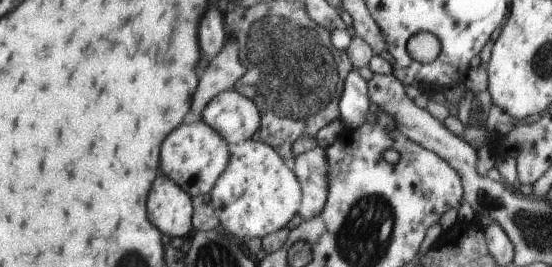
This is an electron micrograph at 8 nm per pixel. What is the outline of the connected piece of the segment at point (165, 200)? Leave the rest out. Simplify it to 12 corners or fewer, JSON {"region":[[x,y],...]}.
{"region":[[161,173],[149,221],[179,241],[192,229],[192,197]]}

